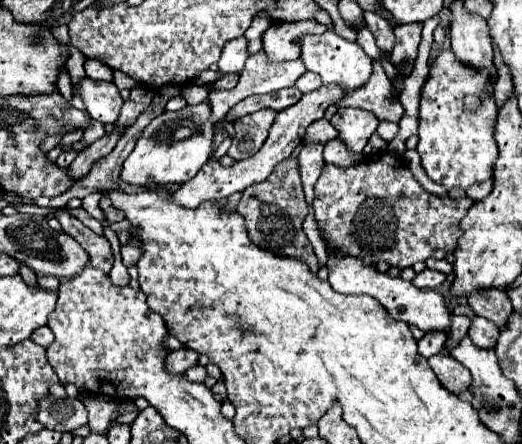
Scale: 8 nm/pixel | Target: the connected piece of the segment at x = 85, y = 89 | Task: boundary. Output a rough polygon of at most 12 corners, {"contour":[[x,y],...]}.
{"contour":[[83,76],[75,88],[93,120],[115,122],[121,96],[113,82]]}

